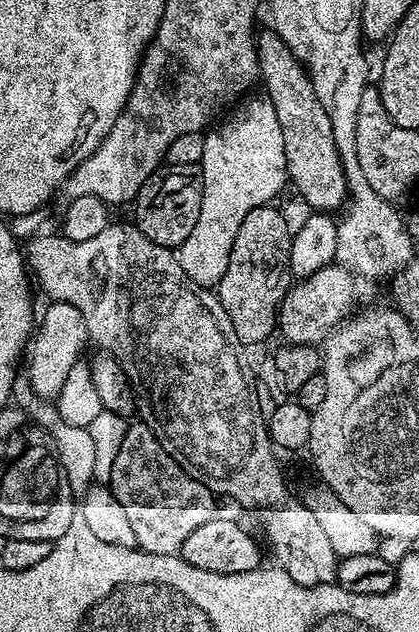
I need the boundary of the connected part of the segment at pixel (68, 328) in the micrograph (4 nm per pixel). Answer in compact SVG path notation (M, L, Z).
M50 302L42 319L41 325L34 332L29 347L29 370L27 376L35 392L44 399L58 398L61 387L65 385L69 372L82 358L83 345L88 344L89 338L82 313L68 302Z

